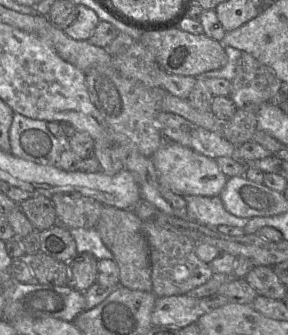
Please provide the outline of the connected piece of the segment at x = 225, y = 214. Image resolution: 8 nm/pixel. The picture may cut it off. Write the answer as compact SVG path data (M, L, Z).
M186 196L187 221L193 221L208 227L220 225L244 228L246 218L234 216L228 212L219 197Z

